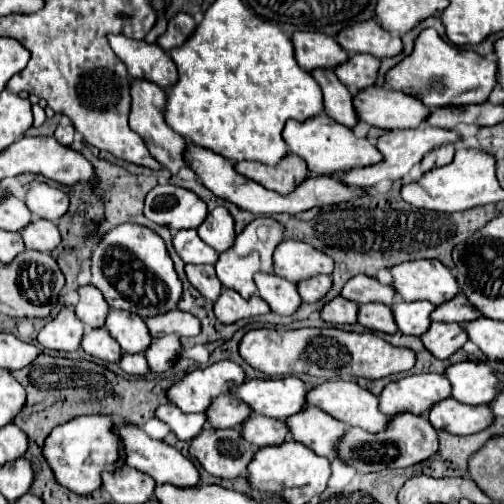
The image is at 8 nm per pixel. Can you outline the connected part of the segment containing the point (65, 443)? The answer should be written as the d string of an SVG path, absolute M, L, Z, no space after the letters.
M84 415L54 427L42 445L42 455L48 461L56 481L80 495L92 493L100 487L102 471L124 465L120 439L112 433L112 419L108 415Z

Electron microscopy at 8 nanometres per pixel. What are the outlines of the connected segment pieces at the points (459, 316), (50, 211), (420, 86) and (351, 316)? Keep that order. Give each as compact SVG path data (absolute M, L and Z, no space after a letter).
M460 293L452 297L450 301L444 301L432 311L432 321L446 321L446 323L466 323L472 319L478 319L480 313L468 303L468 299Z
M32 181L24 195L24 203L36 219L56 221L68 209L68 195L44 181Z
M424 29L416 37L412 53L388 69L384 81L390 89L404 91L430 109L446 105L470 105L488 99L492 87L496 85L496 63L470 49L444 41L434 29Z
M334 297L320 309L320 317L328 323L334 325L346 325L346 323L356 323L356 303L346 301L342 297Z

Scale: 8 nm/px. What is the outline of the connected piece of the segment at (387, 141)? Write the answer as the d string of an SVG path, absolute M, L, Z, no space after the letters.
M414 127L414 129L394 129L394 131L388 131L384 133L382 137L378 137L376 141L376 149L382 153L382 161L380 163L374 163L370 167L356 167L354 171L340 171L336 175L332 175L334 179L338 179L340 183L348 185L348 187L372 187L376 185L378 181L382 179L400 179L404 177L412 165L420 163L422 157L432 149L432 147L438 147L438 145L444 145L444 143L454 143L458 141L458 135L454 131L444 131L444 129L436 129L436 127Z

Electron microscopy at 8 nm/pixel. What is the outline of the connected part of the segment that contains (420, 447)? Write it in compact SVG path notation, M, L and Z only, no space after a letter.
M400 413L390 417L386 429L380 433L368 433L360 427L348 427L336 447L336 459L358 473L374 473L420 463L428 459L432 453L436 453L436 447L438 447L438 433L428 423L426 417L414 413Z

